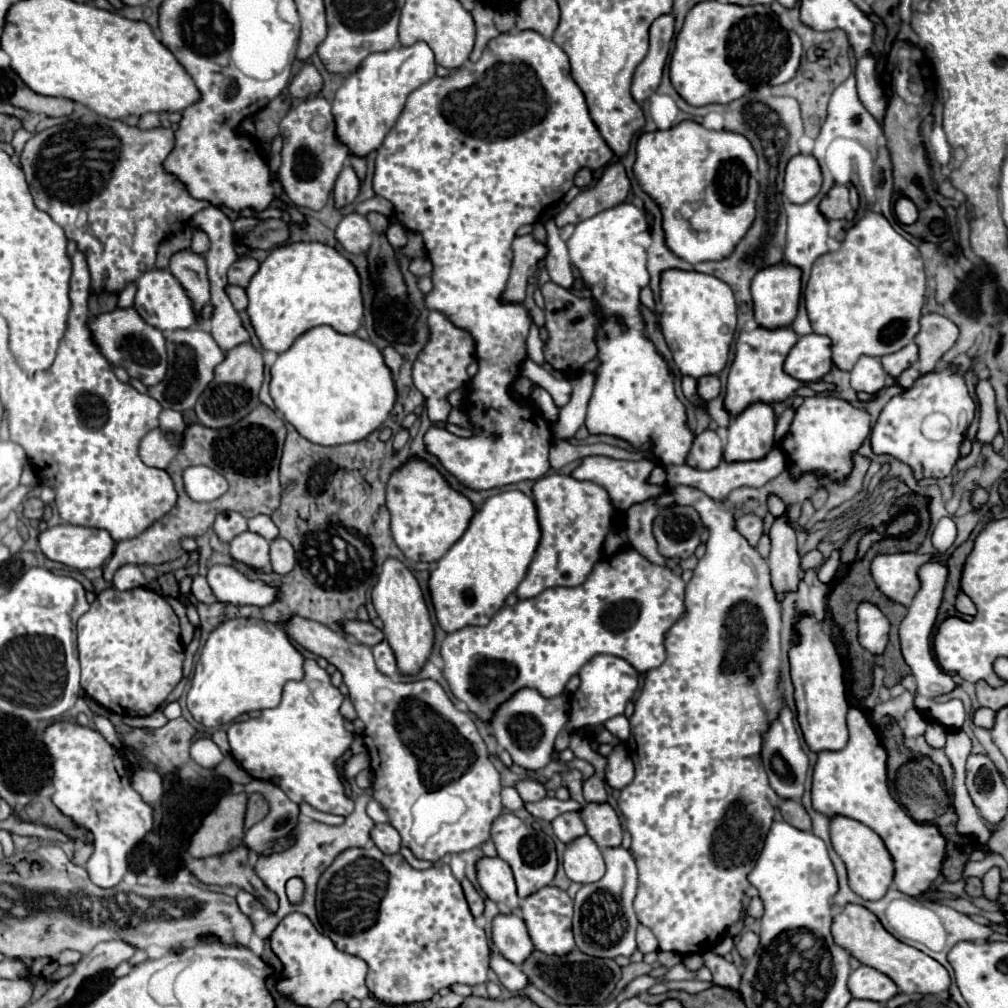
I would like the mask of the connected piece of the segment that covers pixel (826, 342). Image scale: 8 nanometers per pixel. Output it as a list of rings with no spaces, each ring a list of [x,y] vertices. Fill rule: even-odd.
[[[818,333],[800,337],[784,361],[784,371],[802,383],[822,379],[830,367],[830,339]]]

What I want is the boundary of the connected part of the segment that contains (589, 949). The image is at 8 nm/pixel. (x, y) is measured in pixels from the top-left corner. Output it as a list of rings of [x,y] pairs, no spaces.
[[[608,847],[602,851],[606,861],[606,875],[590,885],[582,885],[574,899],[574,939],[576,947],[582,953],[592,957],[630,957],[636,951],[636,925],[638,919],[632,909],[632,901],[636,895],[638,873],[634,859],[624,847]]]

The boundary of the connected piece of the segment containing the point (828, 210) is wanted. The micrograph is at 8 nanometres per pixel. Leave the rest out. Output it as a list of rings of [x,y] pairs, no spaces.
[[[834,185],[820,201],[820,213],[826,219],[844,219],[850,209],[852,207],[848,201],[848,189],[844,185]]]

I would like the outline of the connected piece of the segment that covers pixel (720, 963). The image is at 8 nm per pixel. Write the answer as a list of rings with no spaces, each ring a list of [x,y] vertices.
[[[708,951],[702,955],[704,965],[712,971],[712,983],[728,989],[738,989],[740,985],[740,971],[734,967],[734,963],[726,961],[724,957],[716,955],[714,951]]]

